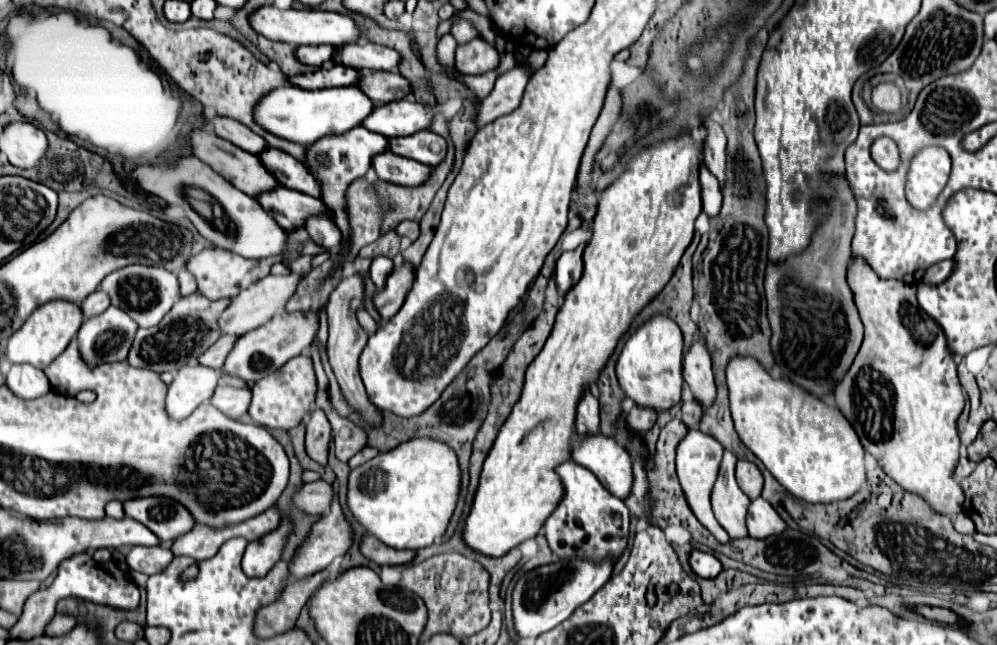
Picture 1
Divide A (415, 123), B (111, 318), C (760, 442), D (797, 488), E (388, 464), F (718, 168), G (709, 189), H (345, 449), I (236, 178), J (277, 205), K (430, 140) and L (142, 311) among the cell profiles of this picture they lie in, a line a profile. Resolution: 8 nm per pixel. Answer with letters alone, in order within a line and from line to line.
A
B
C D
E
F
G
H
I
J
K
L

